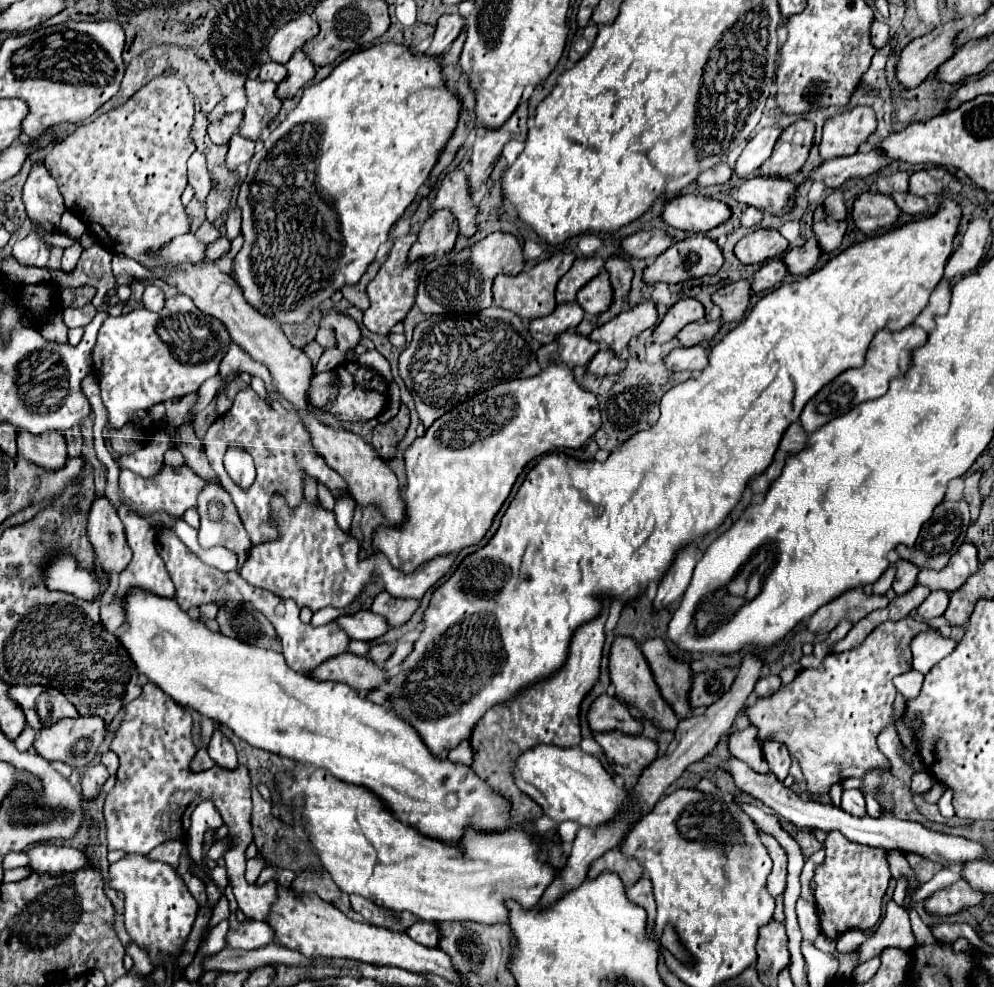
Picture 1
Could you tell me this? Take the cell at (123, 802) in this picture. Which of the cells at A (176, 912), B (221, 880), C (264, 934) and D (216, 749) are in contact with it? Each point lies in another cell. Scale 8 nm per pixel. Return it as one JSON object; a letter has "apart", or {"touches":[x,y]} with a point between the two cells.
{"A":{"touches":[137,853]},"B":{"touches":[226,875]},"C":{"touches":[255,920]},"D":{"touches":[225,769]}}

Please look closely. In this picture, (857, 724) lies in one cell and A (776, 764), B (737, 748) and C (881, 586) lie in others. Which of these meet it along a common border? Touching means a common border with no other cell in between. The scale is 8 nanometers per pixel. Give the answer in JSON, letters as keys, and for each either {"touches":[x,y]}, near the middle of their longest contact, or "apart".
{"A":{"touches":[780,744]},"B":{"touches":[756,733]},"C":"apart"}

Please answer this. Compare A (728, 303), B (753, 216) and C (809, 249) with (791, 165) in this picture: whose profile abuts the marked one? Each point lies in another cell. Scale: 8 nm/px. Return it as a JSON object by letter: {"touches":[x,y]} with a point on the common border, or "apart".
{"A":"apart","B":"apart","C":"apart"}

